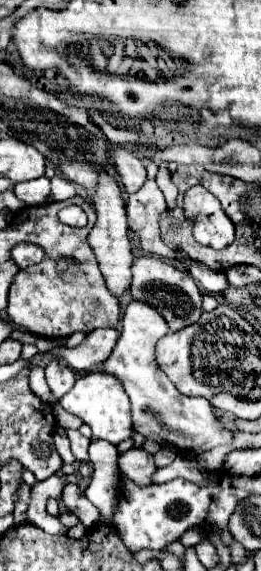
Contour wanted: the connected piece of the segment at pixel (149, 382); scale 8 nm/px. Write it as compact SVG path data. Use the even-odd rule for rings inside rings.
M137 301L129 303L121 319L121 335L117 339L117 345L113 347L111 355L103 361L101 371L115 375L123 383L131 399L133 427L147 439L153 439L163 447L173 449L173 453L177 455L199 455L217 445L229 445L235 433L229 433L225 431L225 427L221 427L221 421L215 415L213 405L207 399L181 395L177 387L169 381L165 371L157 367L155 345L167 331L169 327L165 319L151 305Z

